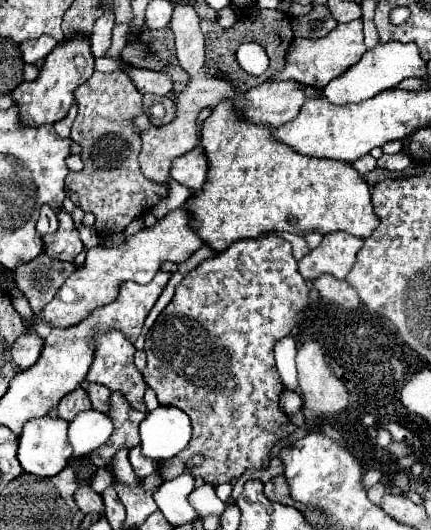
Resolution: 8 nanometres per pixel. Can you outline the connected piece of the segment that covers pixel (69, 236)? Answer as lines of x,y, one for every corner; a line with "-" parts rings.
59,210
57,218
59,218
57,232
43,236
45,252
55,260
73,262
73,258
83,250
83,242
79,238
79,232
73,226
71,214
67,214
65,210

